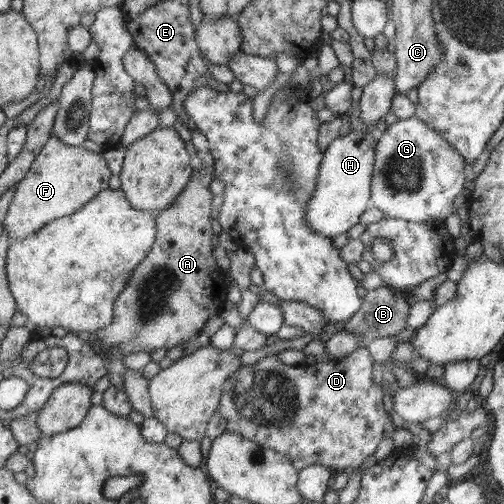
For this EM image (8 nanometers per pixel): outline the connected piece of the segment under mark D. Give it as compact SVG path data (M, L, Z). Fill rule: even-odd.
M362 346L341 358L311 365L304 362L290 366L274 353L254 365L242 364L224 381L218 410L226 422L226 431L284 455L296 471L314 464L333 473L343 472L346 468L358 469L367 457L374 455L384 438L393 440L397 429L384 411L382 390L385 385L372 381L373 363L370 351Z

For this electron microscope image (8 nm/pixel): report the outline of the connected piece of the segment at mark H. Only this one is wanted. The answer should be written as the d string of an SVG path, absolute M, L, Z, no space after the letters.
M357 128L335 138L323 153L315 189L309 198L304 222L314 233L330 237L348 232L359 224L360 216L371 206L371 178L374 170L377 133Z

